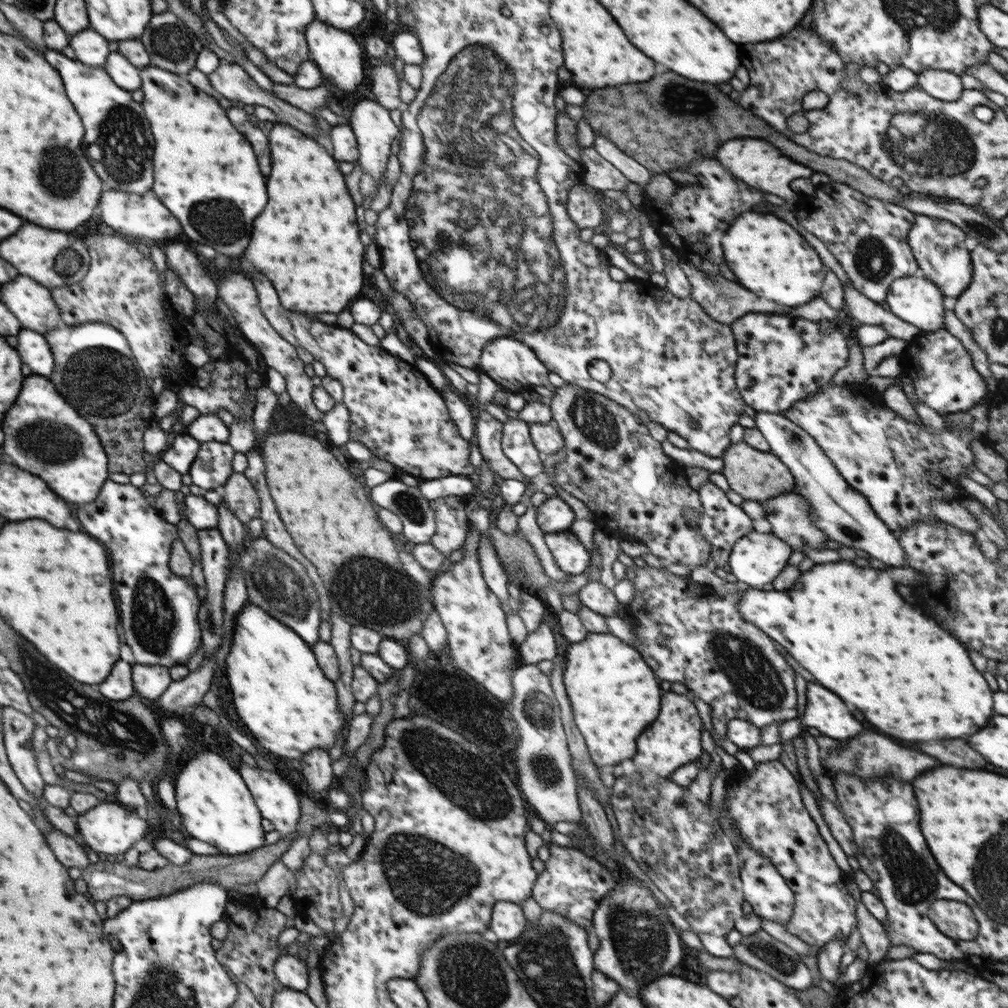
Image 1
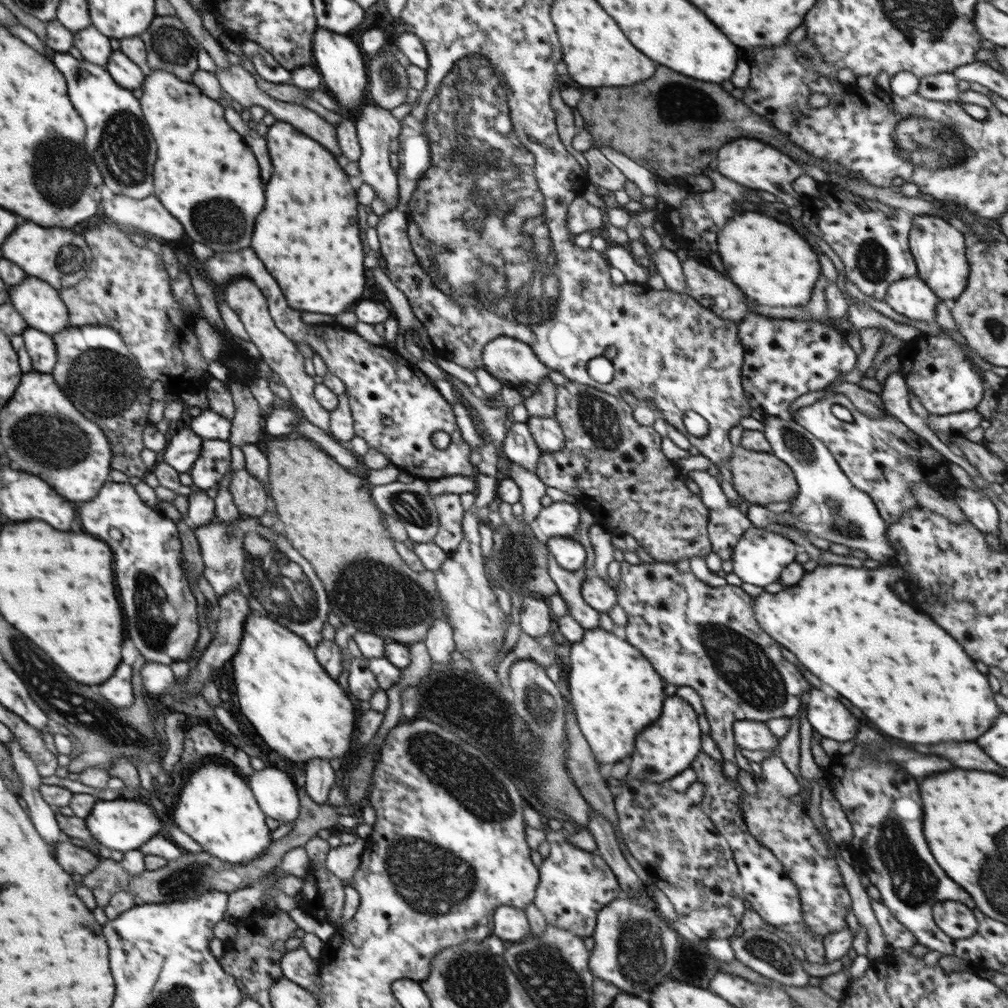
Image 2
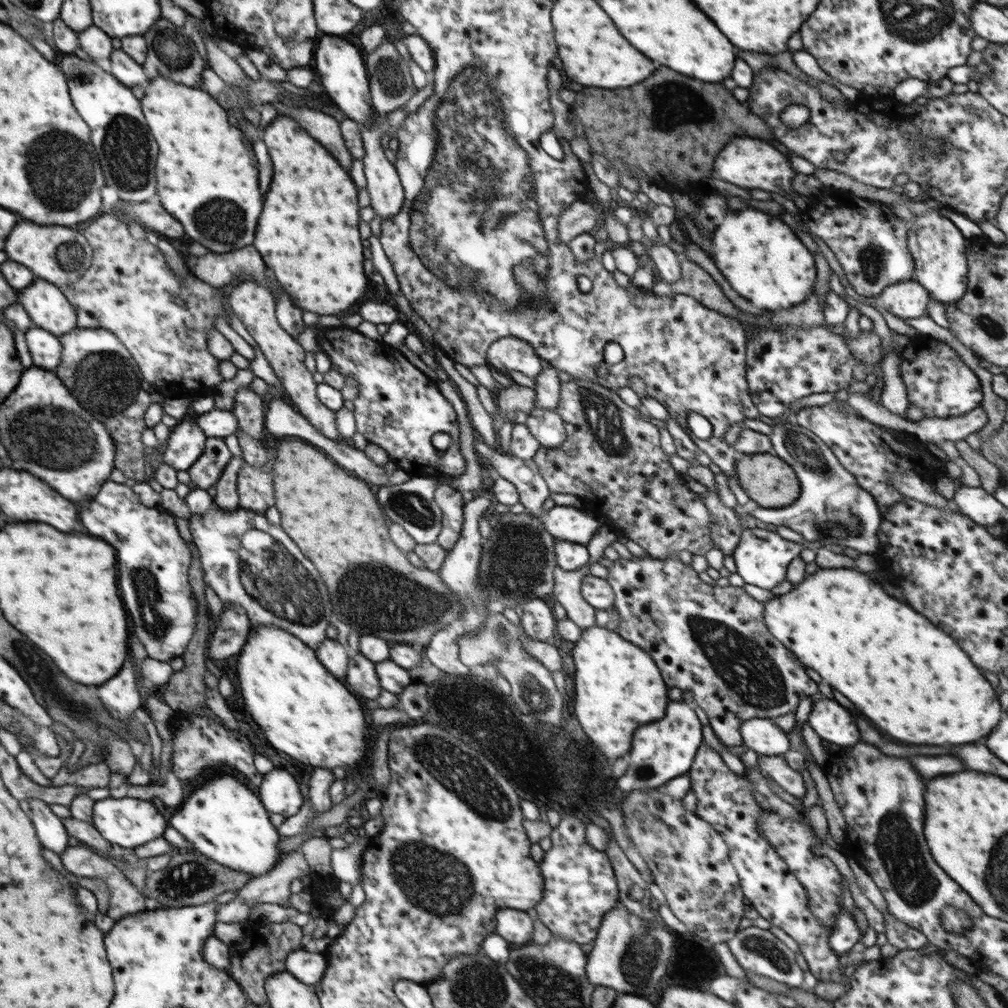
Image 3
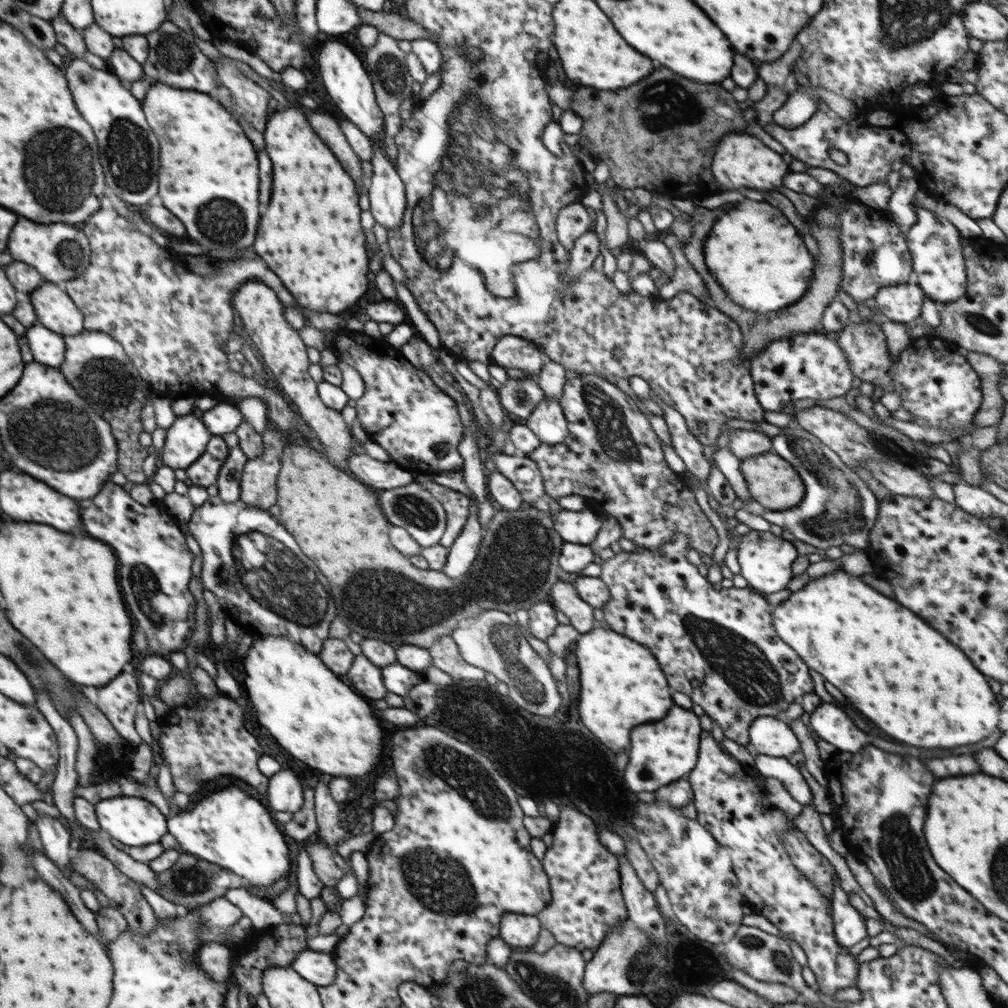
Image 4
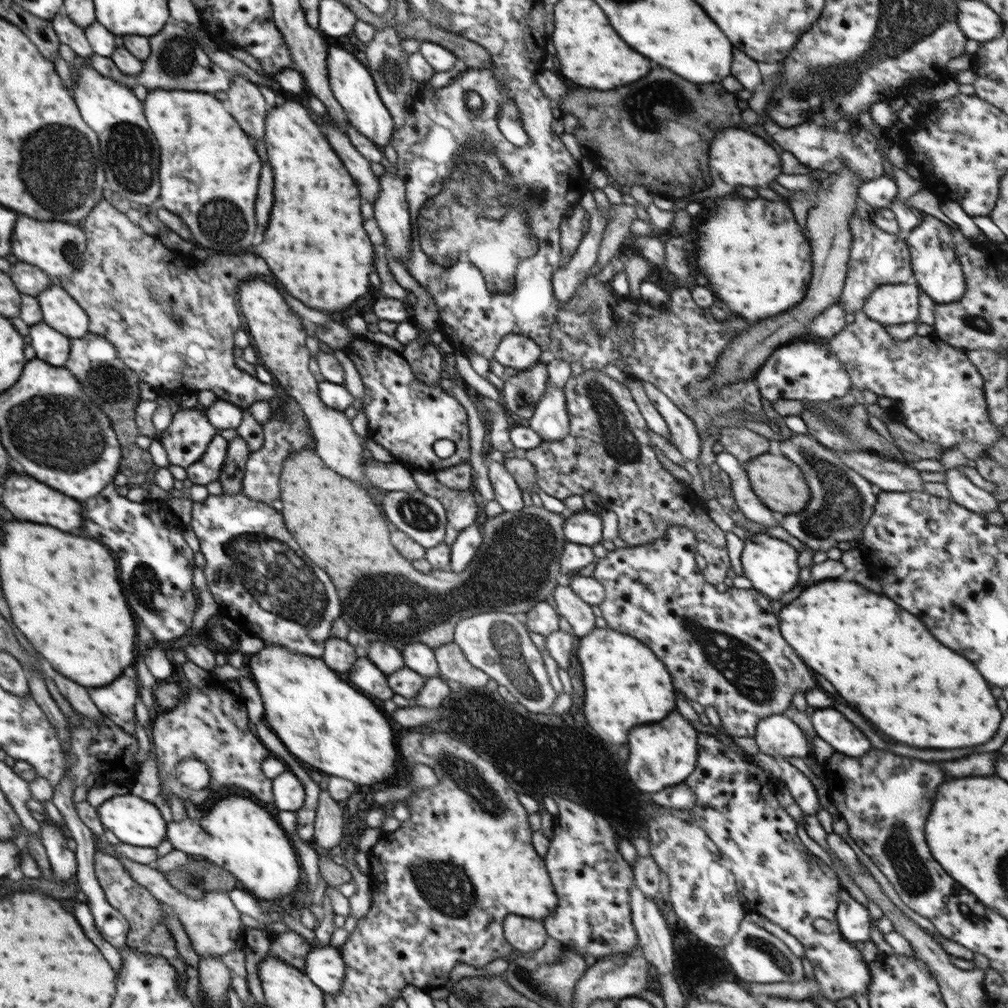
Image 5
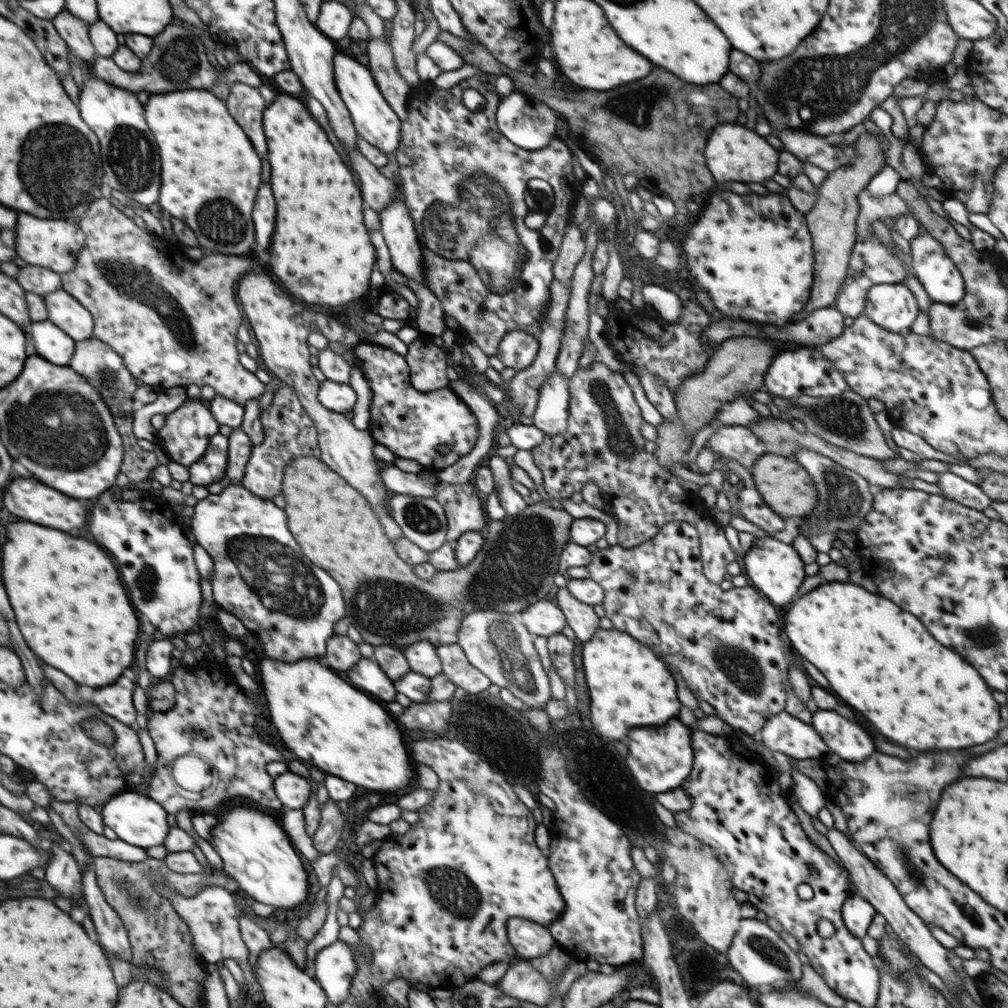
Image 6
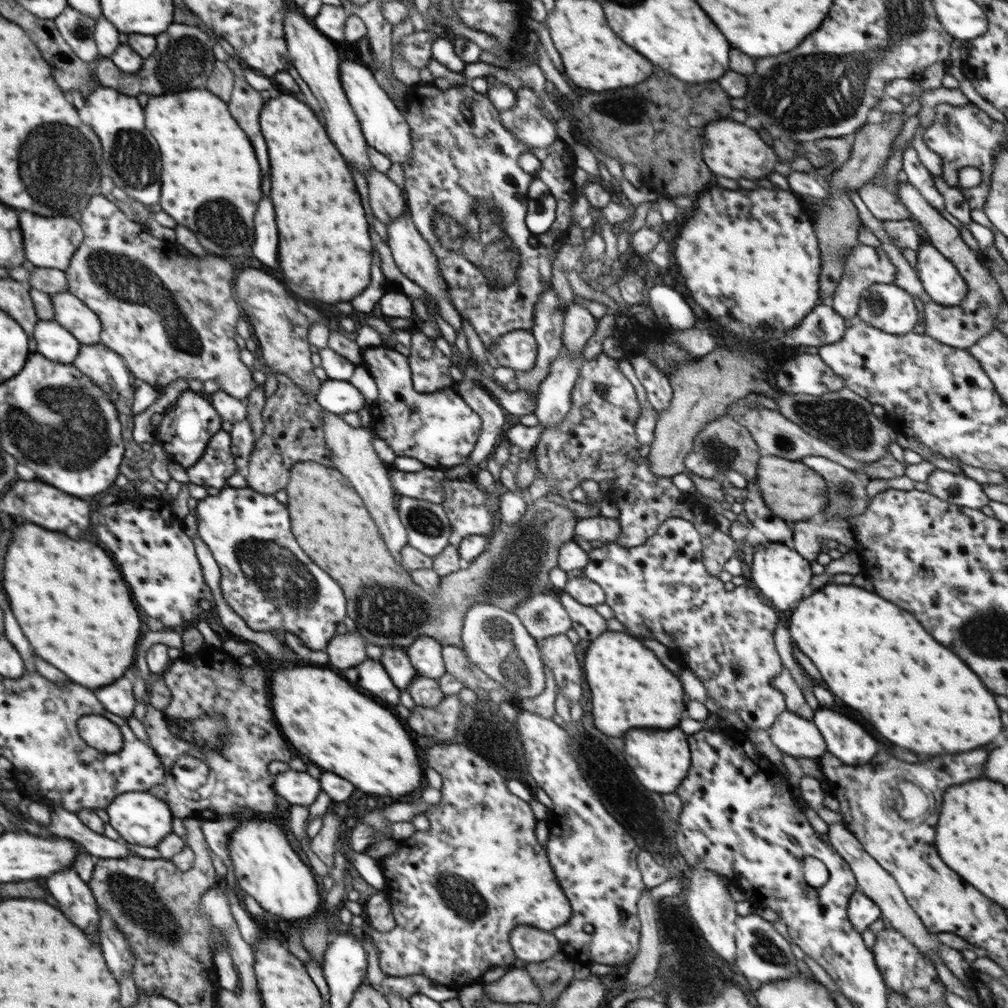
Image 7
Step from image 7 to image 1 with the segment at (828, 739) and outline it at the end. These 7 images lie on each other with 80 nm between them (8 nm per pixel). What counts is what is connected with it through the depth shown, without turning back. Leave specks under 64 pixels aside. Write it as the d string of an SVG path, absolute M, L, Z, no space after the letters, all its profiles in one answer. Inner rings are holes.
M816 682L807 684L806 711L801 717L801 724L816 728L822 735L837 741L852 739L862 730L862 722L848 712L846 704Z

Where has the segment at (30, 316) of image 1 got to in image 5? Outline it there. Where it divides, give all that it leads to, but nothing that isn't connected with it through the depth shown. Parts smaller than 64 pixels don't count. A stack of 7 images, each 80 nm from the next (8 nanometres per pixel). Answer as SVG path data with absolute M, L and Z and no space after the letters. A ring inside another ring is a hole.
M58 283L36 296L43 321L69 338L83 338L90 331L90 316Z

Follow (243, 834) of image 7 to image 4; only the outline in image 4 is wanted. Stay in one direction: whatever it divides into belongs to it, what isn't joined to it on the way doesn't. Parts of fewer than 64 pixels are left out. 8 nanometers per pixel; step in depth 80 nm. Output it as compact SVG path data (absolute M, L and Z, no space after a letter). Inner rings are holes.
M236 785L212 791L192 808L185 807L179 814L172 814L167 819L167 832L178 841L182 852L227 868L240 876L245 885L271 886L292 874L290 849L283 830L260 801Z

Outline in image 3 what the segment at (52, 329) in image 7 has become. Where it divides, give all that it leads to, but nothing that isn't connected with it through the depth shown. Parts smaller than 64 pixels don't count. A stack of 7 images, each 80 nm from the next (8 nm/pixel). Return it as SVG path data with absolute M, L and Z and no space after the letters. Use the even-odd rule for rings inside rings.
M32 326L25 332L33 364L54 371L60 366L63 352L62 340L46 329Z

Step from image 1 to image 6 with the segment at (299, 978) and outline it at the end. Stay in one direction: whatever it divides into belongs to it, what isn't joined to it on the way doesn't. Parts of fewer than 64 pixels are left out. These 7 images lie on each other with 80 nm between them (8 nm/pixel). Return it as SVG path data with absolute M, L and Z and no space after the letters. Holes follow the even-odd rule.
M337 939L334 944L322 948L316 954L314 967L315 981L327 994L329 1003L344 1003L356 975L356 962L350 945Z

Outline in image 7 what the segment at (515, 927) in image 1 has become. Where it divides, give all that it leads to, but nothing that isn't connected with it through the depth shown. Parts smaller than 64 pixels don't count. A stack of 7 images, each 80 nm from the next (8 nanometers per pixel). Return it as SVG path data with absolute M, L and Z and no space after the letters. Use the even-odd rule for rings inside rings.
M519 924L514 928L509 942L515 956L523 965L550 961L561 951L559 941L552 933L527 924Z

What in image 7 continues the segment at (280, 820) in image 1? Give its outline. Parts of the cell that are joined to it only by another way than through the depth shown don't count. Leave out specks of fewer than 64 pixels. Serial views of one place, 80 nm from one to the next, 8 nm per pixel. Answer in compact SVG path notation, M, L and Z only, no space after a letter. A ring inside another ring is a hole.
M288 770L275 776L273 788L280 797L291 805L309 807L321 791L319 780L313 778L307 771Z

